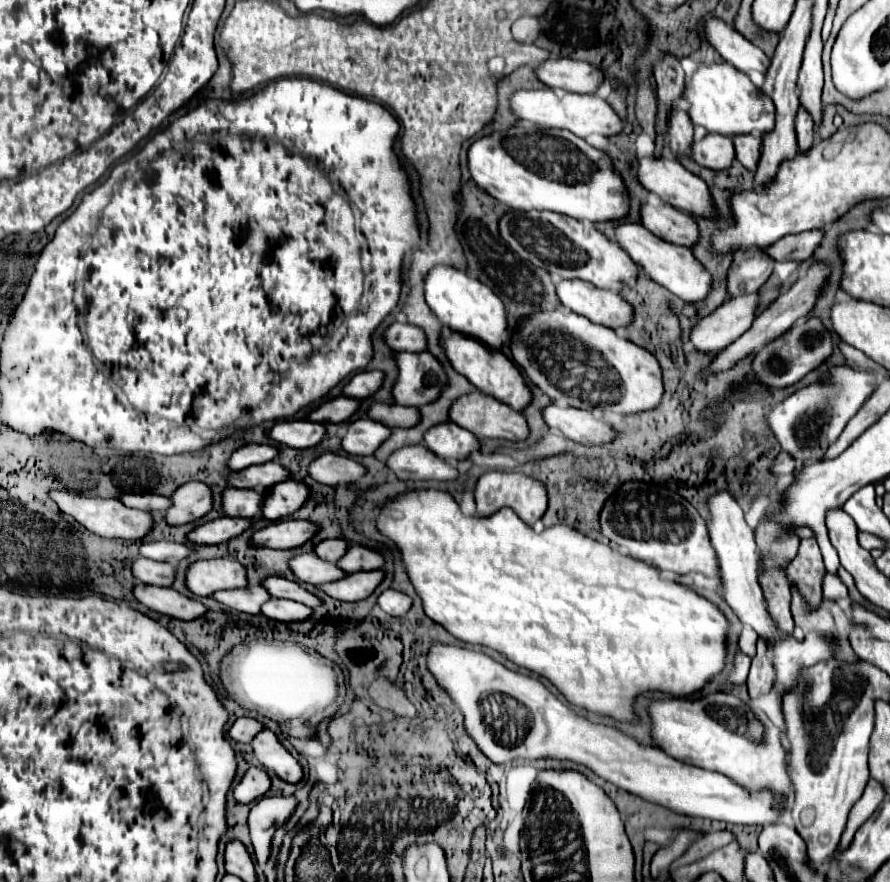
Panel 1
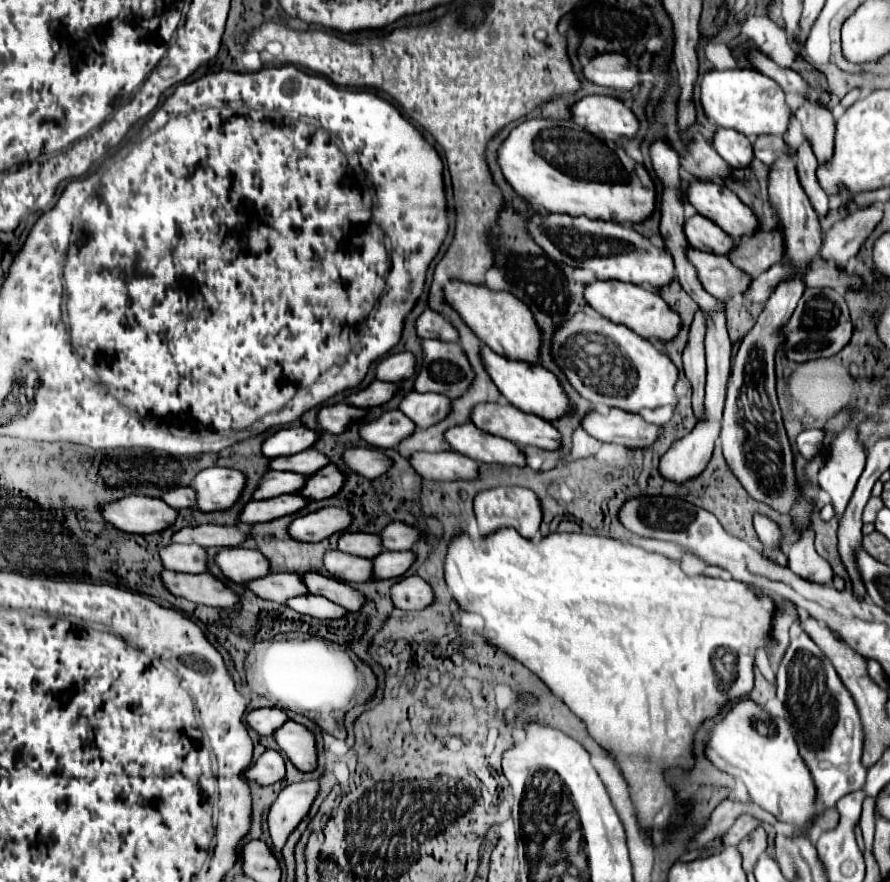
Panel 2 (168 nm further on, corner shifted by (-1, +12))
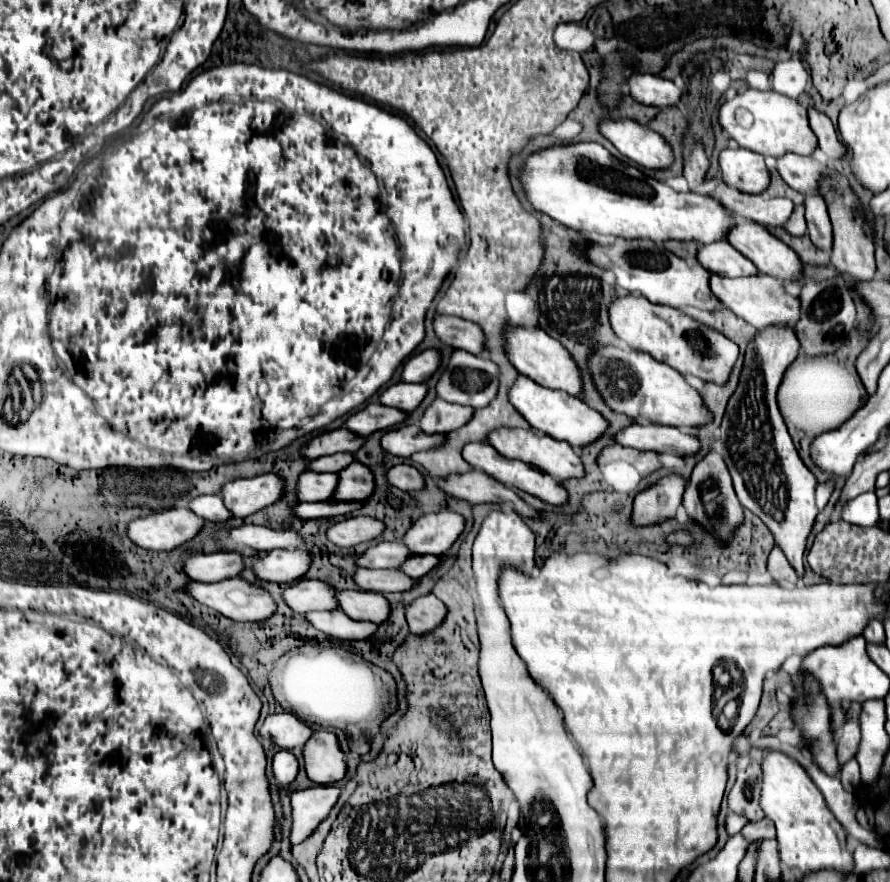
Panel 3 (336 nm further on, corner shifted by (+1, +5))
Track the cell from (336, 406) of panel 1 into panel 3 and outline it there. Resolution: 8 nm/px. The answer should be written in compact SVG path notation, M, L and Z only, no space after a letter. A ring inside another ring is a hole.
M395 384L381 394L381 404L393 406L405 412L415 410L427 396L427 384Z

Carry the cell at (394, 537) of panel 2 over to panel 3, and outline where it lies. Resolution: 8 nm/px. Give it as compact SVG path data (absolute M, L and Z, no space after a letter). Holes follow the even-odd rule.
M437 512L425 514L419 518L409 532L405 534L403 542L415 554L445 554L451 544L459 538L465 530L465 518L457 512Z

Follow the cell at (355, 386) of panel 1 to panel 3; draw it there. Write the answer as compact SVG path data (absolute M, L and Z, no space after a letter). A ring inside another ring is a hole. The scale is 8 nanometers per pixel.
M423 350L405 362L401 378L403 382L425 382L437 372L439 364L441 364L439 350Z

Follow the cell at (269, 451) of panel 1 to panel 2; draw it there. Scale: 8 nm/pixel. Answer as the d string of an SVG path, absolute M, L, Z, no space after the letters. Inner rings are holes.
M305 427L279 429L277 433L269 435L263 441L261 453L269 459L279 457L279 455L293 455L293 453L309 449L317 441L317 435L319 435L319 431L311 431Z

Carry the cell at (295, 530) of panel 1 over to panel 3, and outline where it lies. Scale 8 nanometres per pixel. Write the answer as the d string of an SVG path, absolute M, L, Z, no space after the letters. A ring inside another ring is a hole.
M351 516L343 522L331 524L331 528L327 530L327 536L335 546L353 548L357 544L371 542L371 540L379 538L383 534L383 530L385 530L385 522L381 522L377 518Z

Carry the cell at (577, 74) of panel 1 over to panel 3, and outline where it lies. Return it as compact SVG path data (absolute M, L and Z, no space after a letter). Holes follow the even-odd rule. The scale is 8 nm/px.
M633 74L629 76L627 86L629 86L629 94L637 102L659 106L659 108L677 106L683 94L675 82L665 80L661 76L653 76L653 74Z

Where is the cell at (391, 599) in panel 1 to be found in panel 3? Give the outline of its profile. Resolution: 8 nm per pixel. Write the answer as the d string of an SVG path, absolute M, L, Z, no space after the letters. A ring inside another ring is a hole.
M427 594L423 598L417 598L413 604L409 604L405 614L407 614L409 630L415 636L423 636L443 624L447 616L447 606L437 596Z

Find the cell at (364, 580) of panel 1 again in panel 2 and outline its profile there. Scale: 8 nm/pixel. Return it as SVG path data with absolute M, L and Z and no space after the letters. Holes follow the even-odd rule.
M381 551L373 557L373 579L391 579L403 575L413 563L411 551Z

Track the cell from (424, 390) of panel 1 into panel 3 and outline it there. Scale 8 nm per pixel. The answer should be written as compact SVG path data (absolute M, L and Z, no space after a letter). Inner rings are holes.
M455 350L437 382L437 396L453 404L483 408L497 396L497 384L499 384L499 366L495 362L491 362L489 358L469 354L465 350Z

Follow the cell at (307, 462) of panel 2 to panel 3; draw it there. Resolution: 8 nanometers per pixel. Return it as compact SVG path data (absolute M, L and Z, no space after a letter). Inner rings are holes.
M333 454L333 456L323 456L317 460L309 462L309 468L315 472L341 472L347 468L351 462L355 462L353 454Z

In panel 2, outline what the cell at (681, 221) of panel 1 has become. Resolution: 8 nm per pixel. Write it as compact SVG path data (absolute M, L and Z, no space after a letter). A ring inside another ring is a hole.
M693 215L685 219L683 231L689 245L693 245L695 249L703 249L707 253L727 255L729 249L733 247L733 239L727 233L723 233L723 229L719 229L711 219L703 215Z

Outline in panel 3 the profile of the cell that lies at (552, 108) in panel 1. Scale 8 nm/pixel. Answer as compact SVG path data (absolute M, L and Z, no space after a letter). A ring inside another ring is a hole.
M611 120L601 122L601 134L611 140L611 144L627 156L631 162L649 168L665 170L673 164L673 150L661 134L633 120Z

